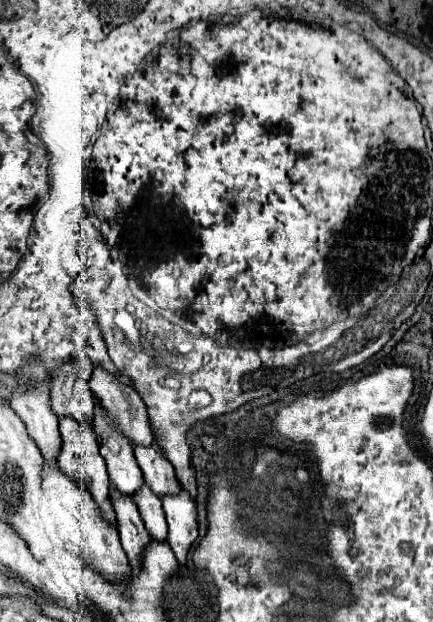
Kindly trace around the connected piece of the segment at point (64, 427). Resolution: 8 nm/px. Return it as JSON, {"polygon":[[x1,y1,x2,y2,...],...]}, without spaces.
{"polygon":[[69,416,59,418,59,432,61,432,61,452,57,456,59,466,63,468,63,472,67,472,67,476,71,476,77,482,83,482,89,492,95,496,95,502,99,504,99,508,103,508,103,516,107,516,107,520,113,520,115,524,115,512,113,506,109,502,109,476,107,476,107,468,105,468,105,460,99,456,99,440,93,432,93,426,87,422,77,422,71,420]]}

